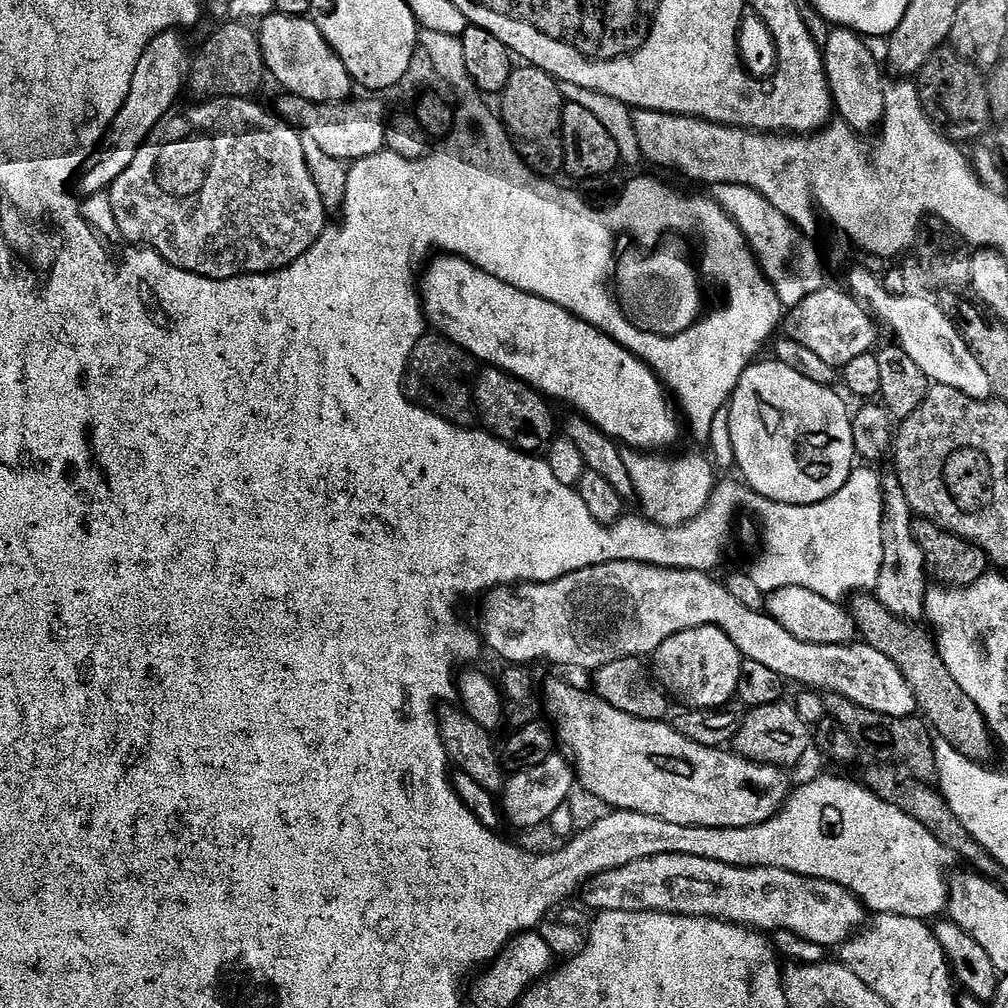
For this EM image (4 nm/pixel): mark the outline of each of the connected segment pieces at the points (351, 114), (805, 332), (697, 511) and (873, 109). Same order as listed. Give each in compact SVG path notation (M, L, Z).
M284 94L281 97L279 119L292 125L304 136L314 138L314 142L318 142L318 146L322 146L322 151L330 154L330 158L355 162L385 151L384 139L388 133L390 116L384 113L383 106L376 101L379 99L353 99L342 104L315 104L301 96Z
M825 286L822 290L810 294L810 298L802 301L797 308L791 309L786 316L787 337L802 346L812 348L814 354L818 354L818 358L822 358L837 370L843 369L854 358L877 347L875 346L877 321L855 295L845 292L839 292L832 286Z
M628 454L624 461L634 482L635 497L644 503L643 515L664 528L676 528L702 514L710 502L718 476L712 473L711 462L700 456L668 455L672 454Z
M833 27L828 34L828 41L822 46L824 53L824 69L828 74L828 85L831 86L835 109L843 123L847 124L857 134L875 133L884 123L884 90L886 79L880 73L880 64L874 53L868 49L869 41L859 32L852 32L849 28Z

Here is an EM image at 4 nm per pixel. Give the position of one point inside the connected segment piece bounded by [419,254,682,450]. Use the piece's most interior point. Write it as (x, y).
(544, 345)

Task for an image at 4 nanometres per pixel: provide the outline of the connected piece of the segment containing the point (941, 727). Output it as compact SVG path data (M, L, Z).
M856 594L851 597L850 611L856 620L859 635L867 644L893 660L916 696L916 707L934 729L936 736L947 733L947 740L966 758L976 763L989 763L996 742L977 704L954 682L954 674L946 670L933 633L916 622L900 620L882 601L872 594Z

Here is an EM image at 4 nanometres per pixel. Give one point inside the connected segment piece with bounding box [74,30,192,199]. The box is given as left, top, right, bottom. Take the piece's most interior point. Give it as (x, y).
(162, 73)

